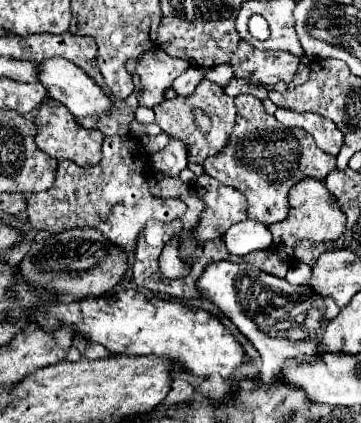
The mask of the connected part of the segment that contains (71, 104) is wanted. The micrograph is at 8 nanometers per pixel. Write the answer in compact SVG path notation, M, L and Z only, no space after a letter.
M54 57L54 59L40 63L40 83L48 89L50 97L54 101L60 101L62 105L66 105L74 117L94 117L94 115L102 115L102 113L112 111L112 105L114 105L112 99L102 91L102 87L98 83L94 83L92 77L88 77L72 61Z

